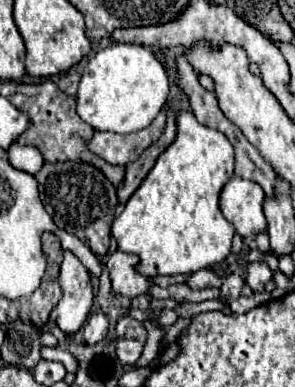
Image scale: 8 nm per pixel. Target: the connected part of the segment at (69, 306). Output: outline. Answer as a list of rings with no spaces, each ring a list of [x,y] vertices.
[[[65,251],[59,283],[63,289],[63,299],[51,311],[51,319],[59,325],[65,335],[75,335],[91,311],[93,289],[89,271],[71,251]]]

